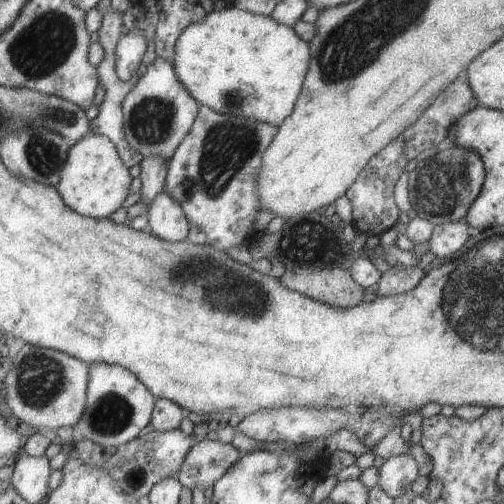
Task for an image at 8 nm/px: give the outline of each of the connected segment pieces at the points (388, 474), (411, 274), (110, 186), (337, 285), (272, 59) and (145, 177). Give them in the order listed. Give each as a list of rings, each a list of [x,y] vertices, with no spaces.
[[[411,454],[396,455],[379,467],[379,484],[394,500],[406,494],[418,478],[418,464]]]
[[[423,265],[383,267],[381,279],[374,290],[380,297],[399,295],[412,290],[424,275]]]
[[[92,132],[75,142],[68,151],[56,189],[65,203],[85,217],[104,218],[118,210],[130,194],[133,177],[118,154],[116,145],[106,136]]]
[[[337,266],[329,269],[290,270],[280,278],[281,283],[290,290],[343,309],[356,306],[364,298],[364,287],[360,286],[349,270]]]
[[[226,6],[222,10],[214,9],[211,13],[207,13],[204,18],[201,18],[198,22],[194,22],[194,24],[188,25],[178,35],[172,64],[180,82],[187,88],[189,94],[192,95],[200,105],[209,106],[217,113],[244,117],[250,120],[256,119],[257,121],[270,123],[278,128],[279,124],[287,116],[290,116],[291,110],[294,110],[294,105],[302,90],[302,85],[310,64],[310,57],[309,44],[295,33],[293,27],[278,22],[272,15],[266,16],[255,14],[235,6]]]
[[[160,156],[143,158],[140,161],[141,173],[139,175],[141,186],[140,200],[148,206],[155,196],[162,193],[166,184],[167,166]]]

